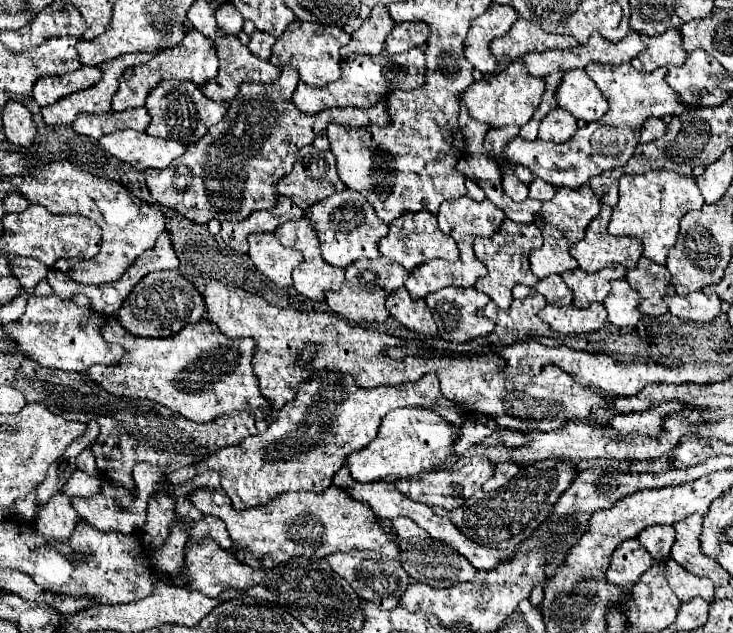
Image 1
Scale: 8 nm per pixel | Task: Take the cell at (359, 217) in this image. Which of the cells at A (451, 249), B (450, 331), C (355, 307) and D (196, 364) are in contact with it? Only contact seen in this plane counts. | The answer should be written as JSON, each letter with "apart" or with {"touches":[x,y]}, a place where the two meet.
{"A":{"touches":[380,239]},"B":"apart","C":{"touches":[362,258]},"D":"apart"}

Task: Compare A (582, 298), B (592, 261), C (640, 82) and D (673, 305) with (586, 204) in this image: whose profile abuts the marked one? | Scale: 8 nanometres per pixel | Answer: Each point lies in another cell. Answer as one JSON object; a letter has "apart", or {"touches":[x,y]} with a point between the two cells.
{"A":{"touches":[569,269]},"B":{"touches":[582,239]},"C":{"touches":[572,188]},"D":"apart"}

